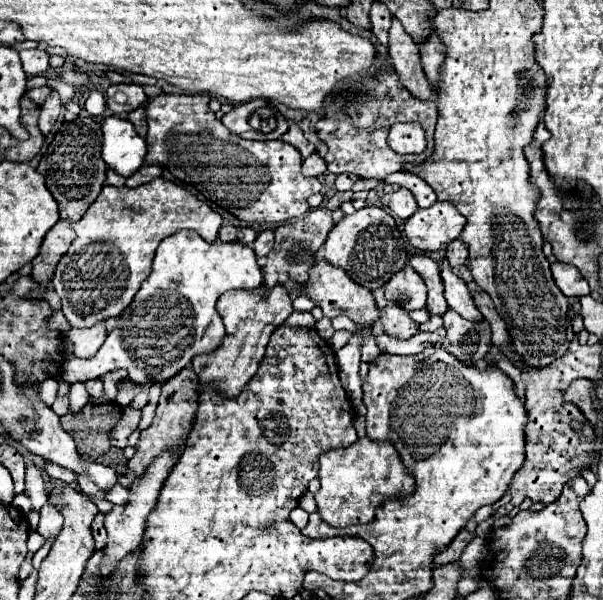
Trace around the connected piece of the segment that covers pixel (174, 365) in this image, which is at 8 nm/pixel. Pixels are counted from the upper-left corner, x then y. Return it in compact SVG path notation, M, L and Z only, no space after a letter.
M179 231L159 243L151 275L143 281L131 305L119 315L117 327L107 335L99 353L93 359L72 357L66 360L61 377L63 381L73 384L113 373L117 369L125 369L127 381L135 385L165 383L171 377L175 377L183 367L187 367L197 353L203 353L203 349L215 349L215 345L219 345L219 337L223 337L223 323L219 321L219 313L215 309L217 299L225 291L231 289L253 291L259 285L263 285L263 273L261 267L257 265L257 257L251 247L221 241L207 243L195 231Z

